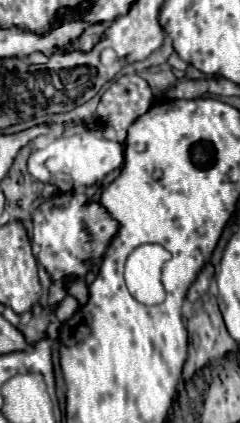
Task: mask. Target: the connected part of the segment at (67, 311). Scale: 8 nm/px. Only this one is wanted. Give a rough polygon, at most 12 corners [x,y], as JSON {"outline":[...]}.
{"outline":[[71,294],[57,306],[57,320],[69,320],[75,310],[78,310],[79,302]]}

